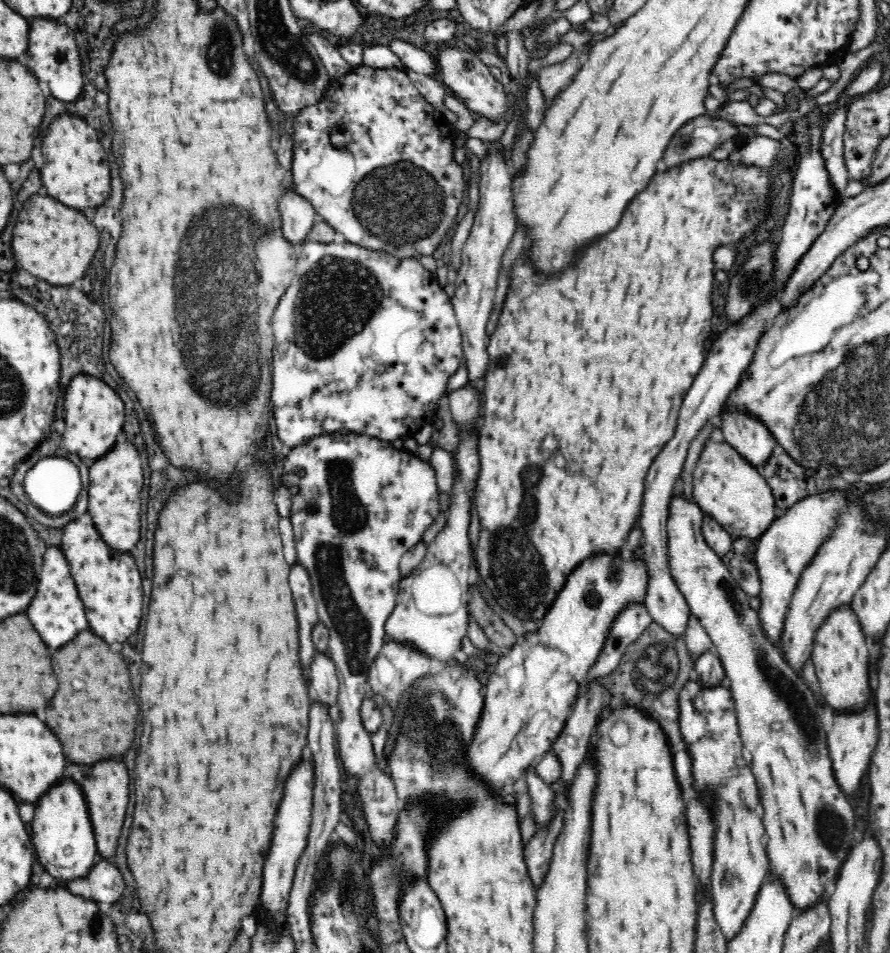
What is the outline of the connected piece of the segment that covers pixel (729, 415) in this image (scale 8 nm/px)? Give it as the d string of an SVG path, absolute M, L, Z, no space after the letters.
M722 410L721 412L717 424L723 432L723 440L737 450L754 468L764 466L768 462L768 458L772 456L772 450L776 444L775 438L766 429L766 425L741 410Z

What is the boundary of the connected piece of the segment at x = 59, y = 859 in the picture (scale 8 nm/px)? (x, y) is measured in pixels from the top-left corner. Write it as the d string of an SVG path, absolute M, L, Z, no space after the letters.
M60 780L60 784L49 788L35 804L35 813L29 828L40 864L54 878L72 882L86 876L98 861L96 839L88 813L86 798L80 785L72 780Z

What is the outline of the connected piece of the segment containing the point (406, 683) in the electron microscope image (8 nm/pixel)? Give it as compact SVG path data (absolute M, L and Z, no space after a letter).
M387 640L368 668L368 690L370 694L382 694L386 703L394 712L402 695L408 692L415 680L426 675L435 675L442 667L443 663L440 660L424 655L420 649L416 649L408 643Z

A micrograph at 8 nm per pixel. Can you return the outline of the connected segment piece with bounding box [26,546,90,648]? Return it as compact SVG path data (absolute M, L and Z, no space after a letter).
M50 546L46 550L38 592L36 592L32 604L28 606L26 612L28 612L28 618L32 620L34 628L40 632L42 640L50 648L60 648L66 642L70 642L78 632L90 628L90 623L88 623L86 618L84 603L78 594L68 561L64 554L60 552L59 547Z

